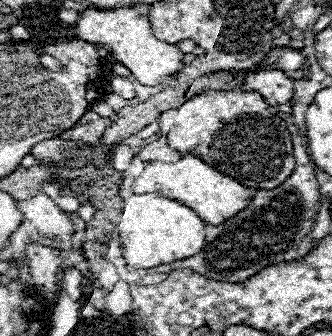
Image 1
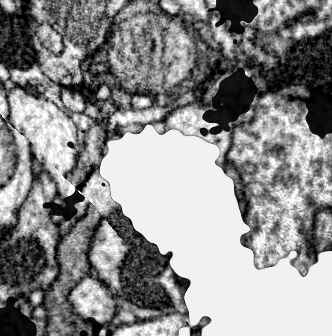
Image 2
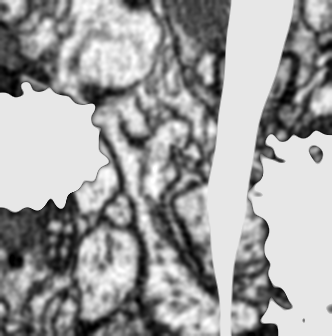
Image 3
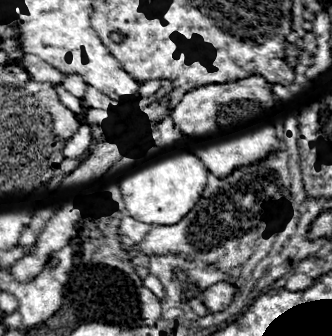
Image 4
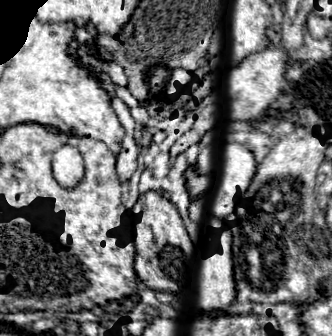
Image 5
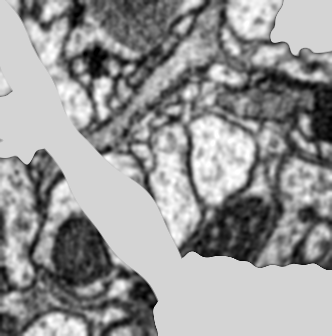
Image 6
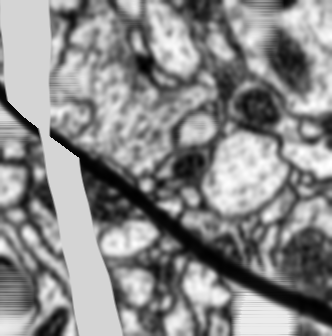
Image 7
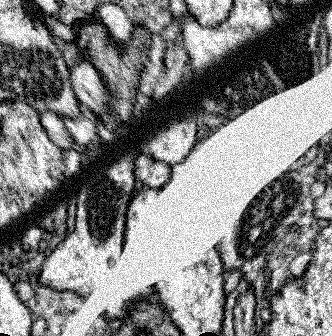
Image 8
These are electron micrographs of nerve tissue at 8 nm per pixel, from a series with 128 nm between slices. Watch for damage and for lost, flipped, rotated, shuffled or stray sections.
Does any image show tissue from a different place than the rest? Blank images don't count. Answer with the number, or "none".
7

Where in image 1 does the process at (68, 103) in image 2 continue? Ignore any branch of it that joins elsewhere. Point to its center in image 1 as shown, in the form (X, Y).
(119, 85)

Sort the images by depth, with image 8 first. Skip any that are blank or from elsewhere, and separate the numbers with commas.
8, 3, 5, 4, 6, 1, 2

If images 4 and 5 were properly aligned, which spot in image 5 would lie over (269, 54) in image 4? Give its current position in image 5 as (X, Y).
(116, 291)

